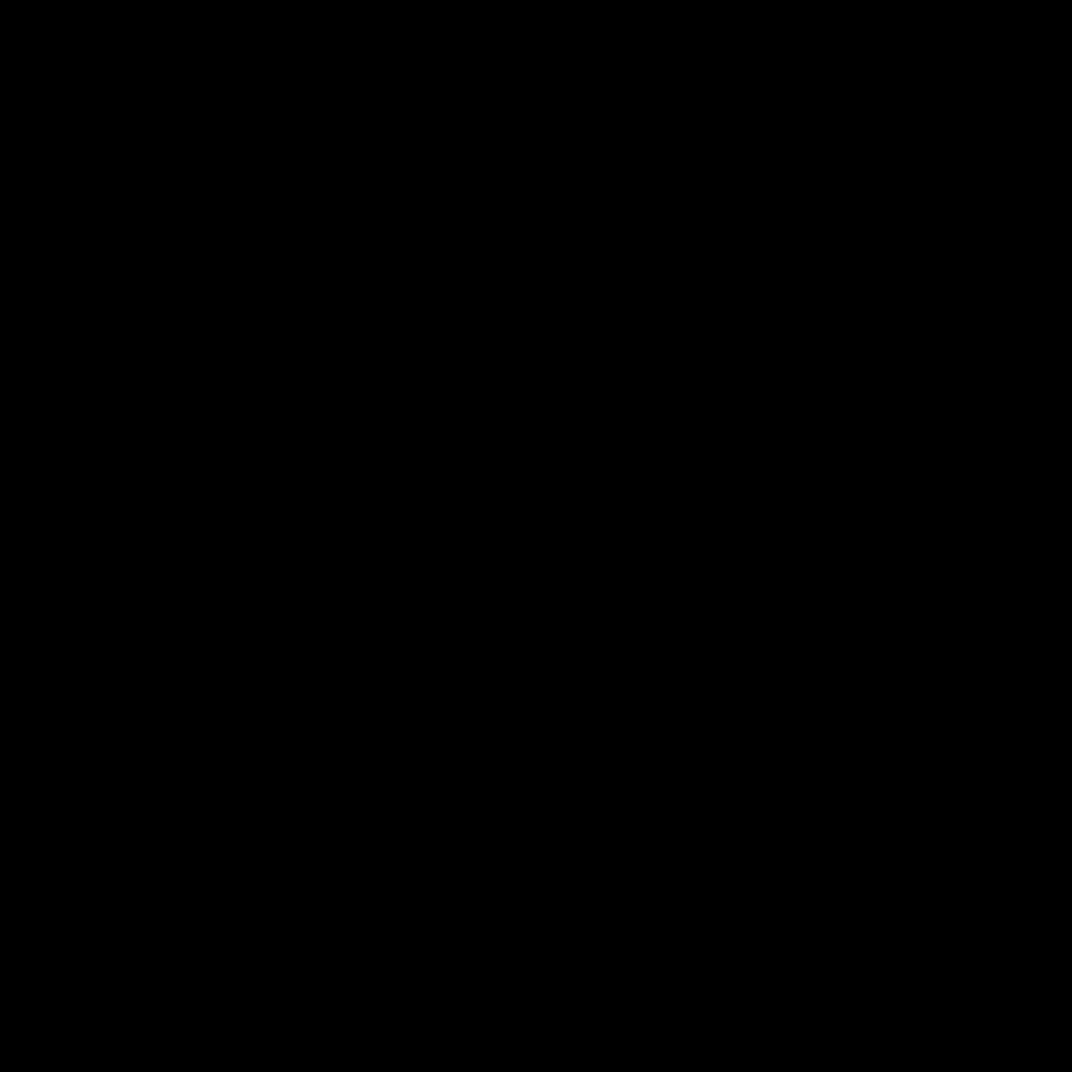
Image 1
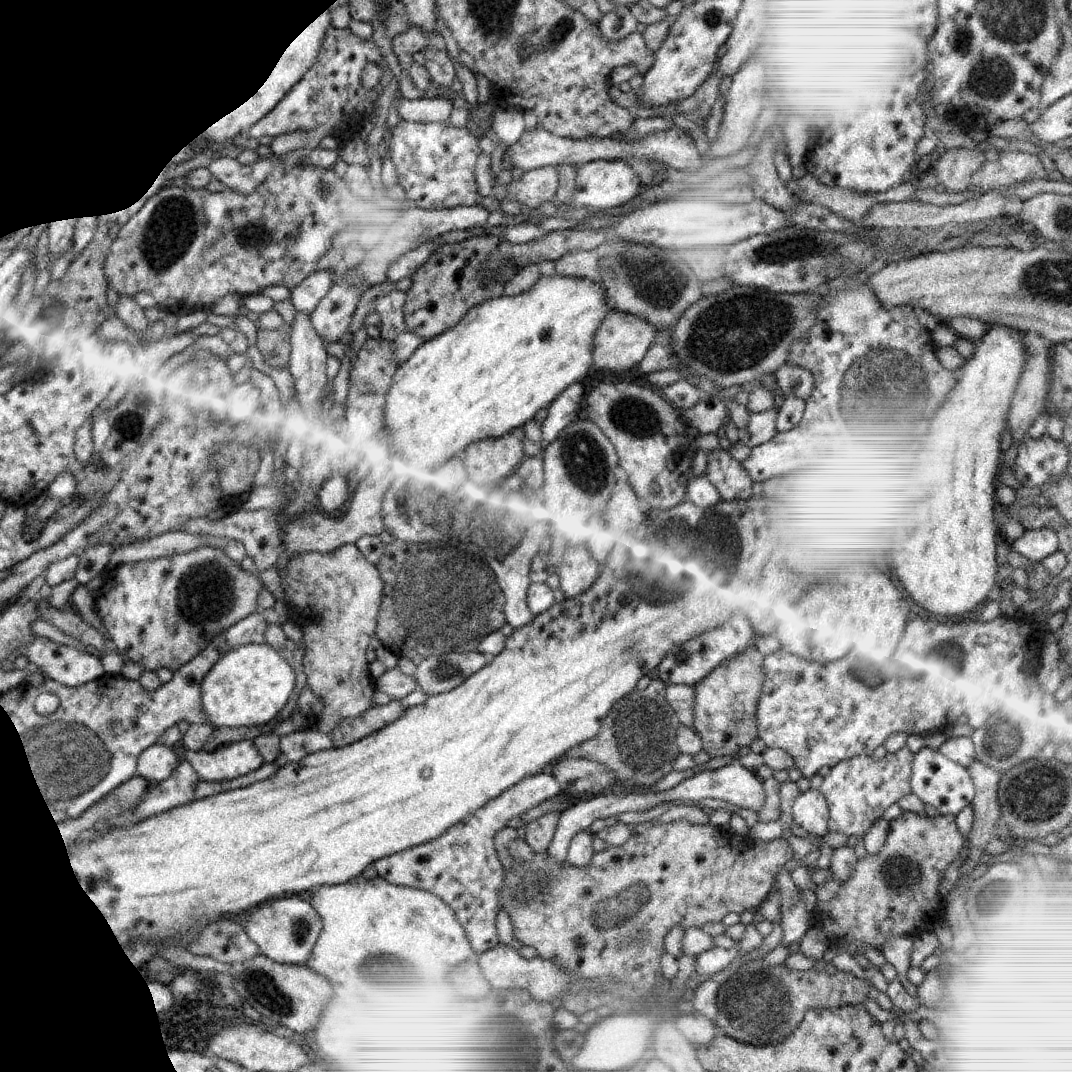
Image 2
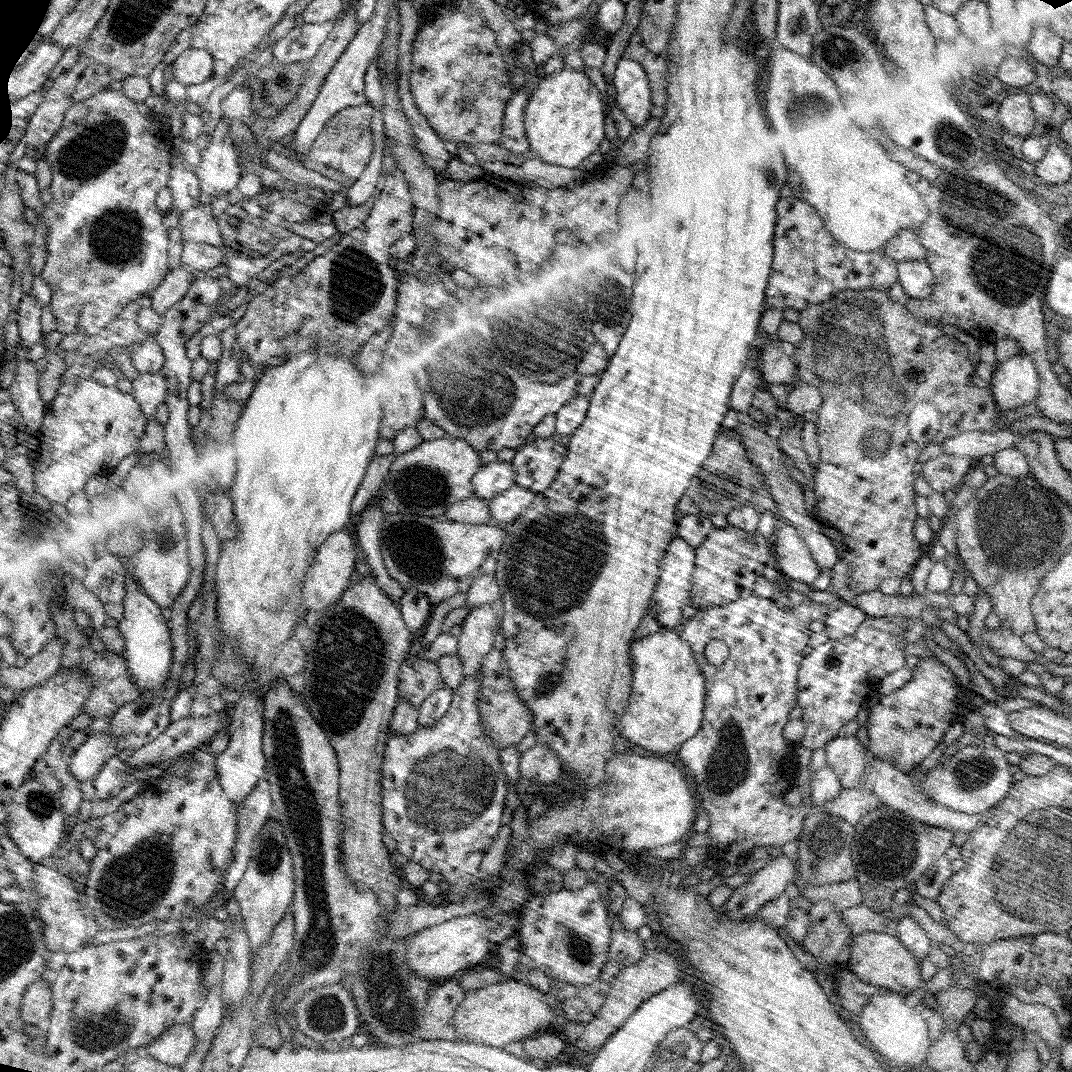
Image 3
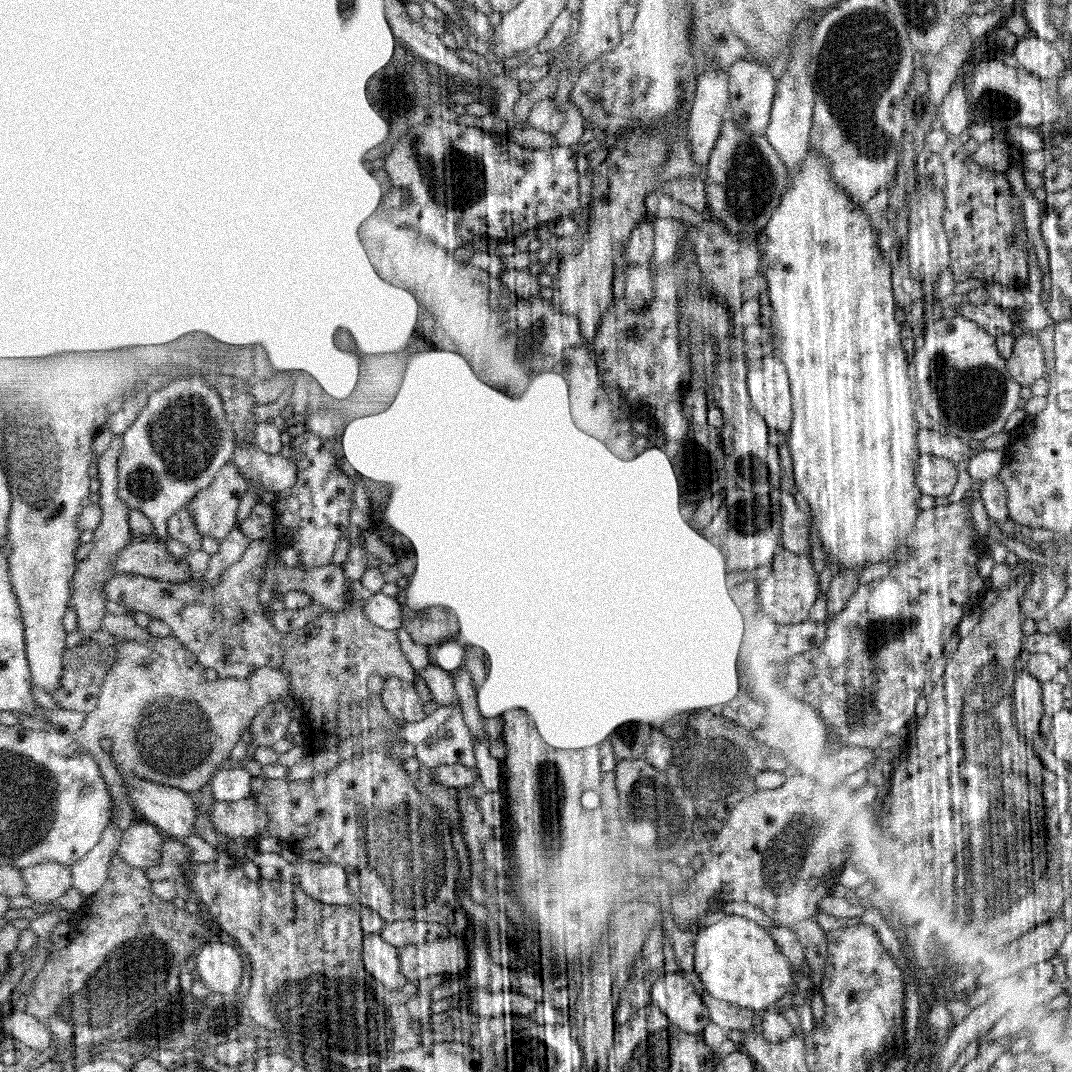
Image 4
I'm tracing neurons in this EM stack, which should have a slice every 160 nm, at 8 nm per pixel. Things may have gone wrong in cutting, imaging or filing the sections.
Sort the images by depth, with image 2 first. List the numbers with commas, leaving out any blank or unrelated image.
2, 3, 4

